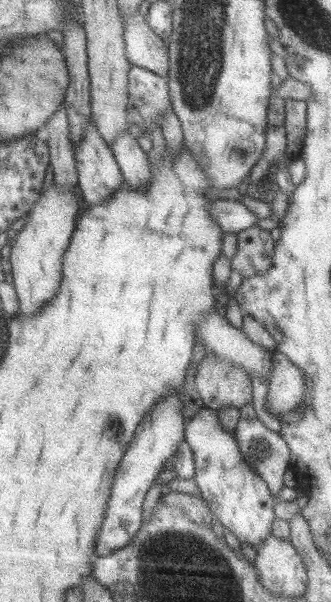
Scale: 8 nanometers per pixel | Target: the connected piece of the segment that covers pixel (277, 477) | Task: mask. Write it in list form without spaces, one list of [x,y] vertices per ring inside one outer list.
[[[244,419],[236,434],[247,462],[255,466],[278,497],[286,486],[285,476],[292,472],[293,450],[287,440],[258,419]]]

